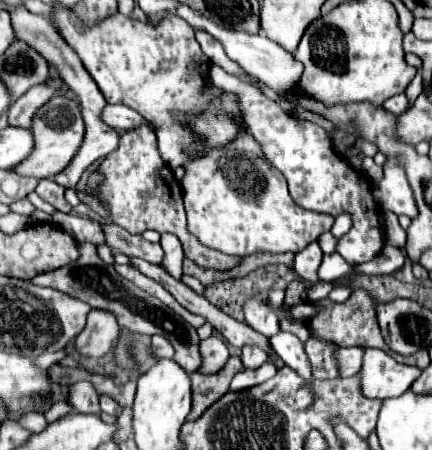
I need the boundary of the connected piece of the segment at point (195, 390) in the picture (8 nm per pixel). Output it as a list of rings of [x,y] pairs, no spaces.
[[[230,356],[226,366],[216,372],[216,374],[200,374],[192,372],[190,382],[192,382],[192,410],[188,414],[188,420],[196,420],[218,396],[228,392],[230,380],[236,372],[242,370],[242,362],[238,356]]]

